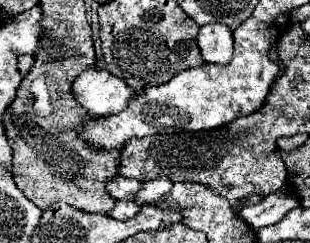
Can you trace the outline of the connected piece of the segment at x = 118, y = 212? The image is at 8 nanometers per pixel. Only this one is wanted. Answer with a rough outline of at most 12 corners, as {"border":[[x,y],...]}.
{"border":[[116,200],[111,217],[125,221],[135,217],[141,205]]}

